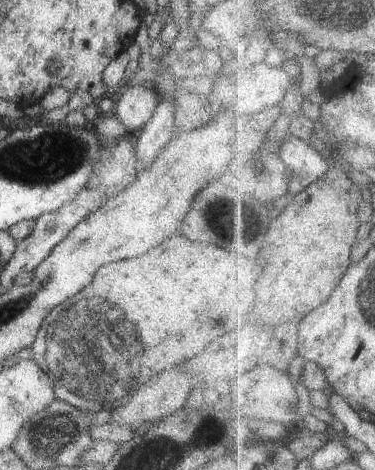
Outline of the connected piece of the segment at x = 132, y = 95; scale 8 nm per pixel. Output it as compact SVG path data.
M147 84L129 86L114 105L113 114L126 126L127 134L140 133L159 103L155 89Z

